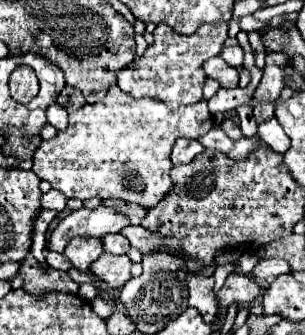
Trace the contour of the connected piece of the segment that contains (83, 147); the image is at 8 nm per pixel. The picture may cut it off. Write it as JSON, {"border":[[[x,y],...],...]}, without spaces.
{"border":[[[110,86],[100,102],[84,104],[76,112],[70,112],[70,124],[62,134],[40,142],[32,170],[66,198],[120,198],[152,208],[172,190],[170,152],[176,138],[200,138],[212,126],[214,120],[204,100],[170,110],[160,100],[136,100],[118,86]]]}

